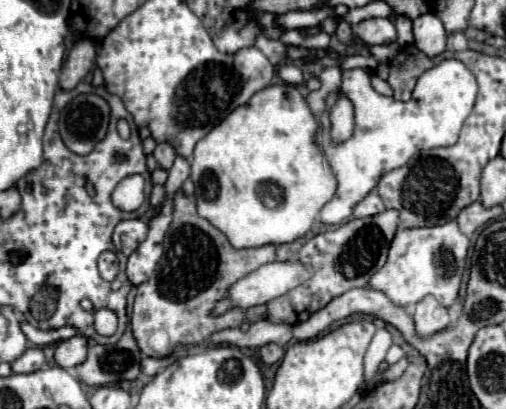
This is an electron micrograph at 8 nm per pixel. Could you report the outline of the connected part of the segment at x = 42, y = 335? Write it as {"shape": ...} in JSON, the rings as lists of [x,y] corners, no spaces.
{"shape":[[[22,322],[22,332],[28,336],[28,340],[32,340],[38,346],[54,344],[58,340],[66,340],[66,338],[72,338],[74,334],[78,334],[78,330],[74,326],[64,326],[64,328],[56,328],[56,330],[38,330],[38,328],[30,326],[28,322]]]}

